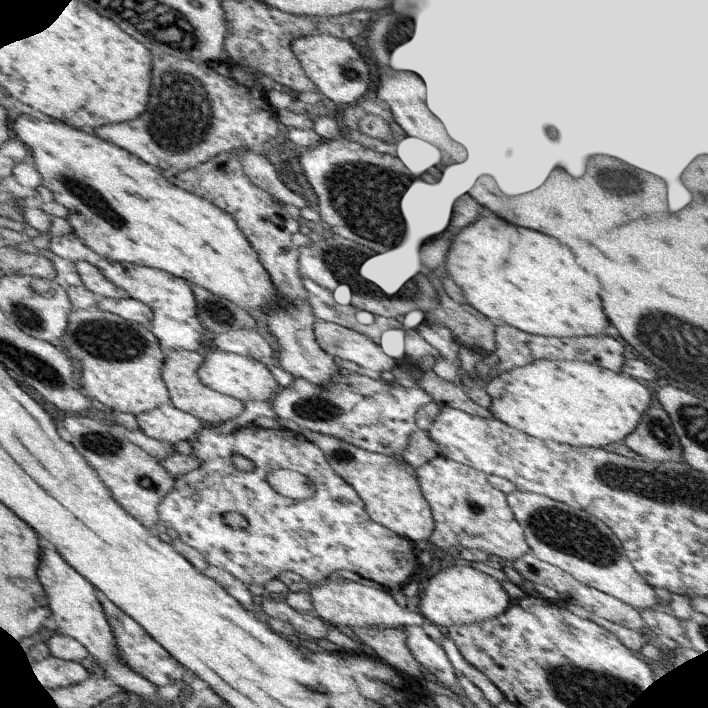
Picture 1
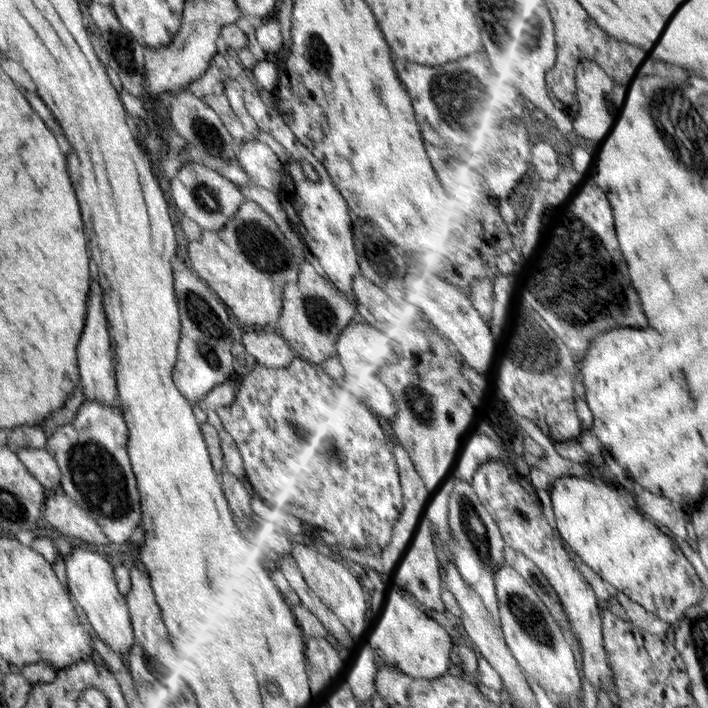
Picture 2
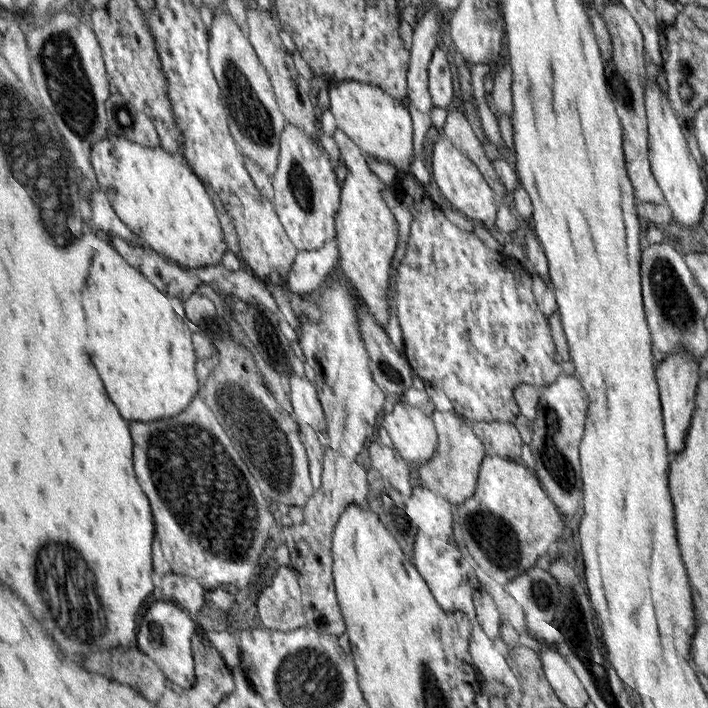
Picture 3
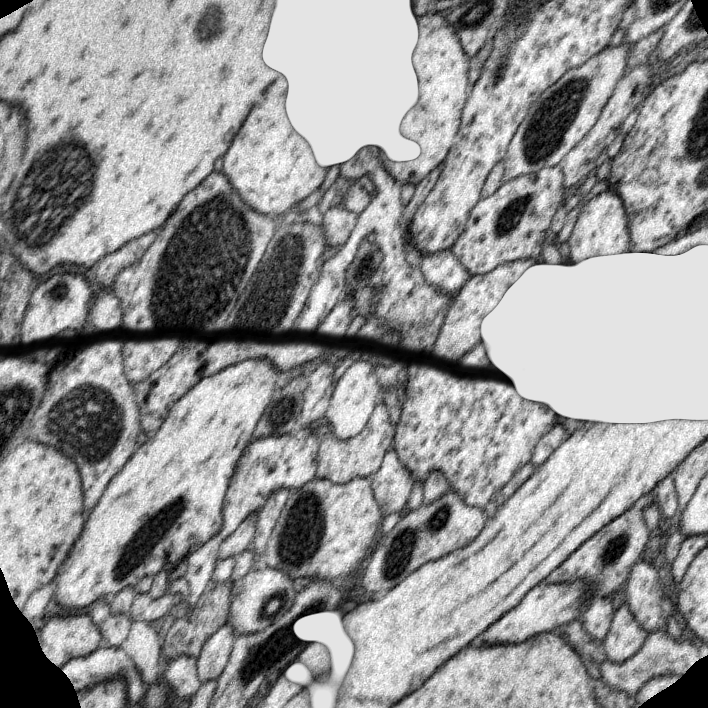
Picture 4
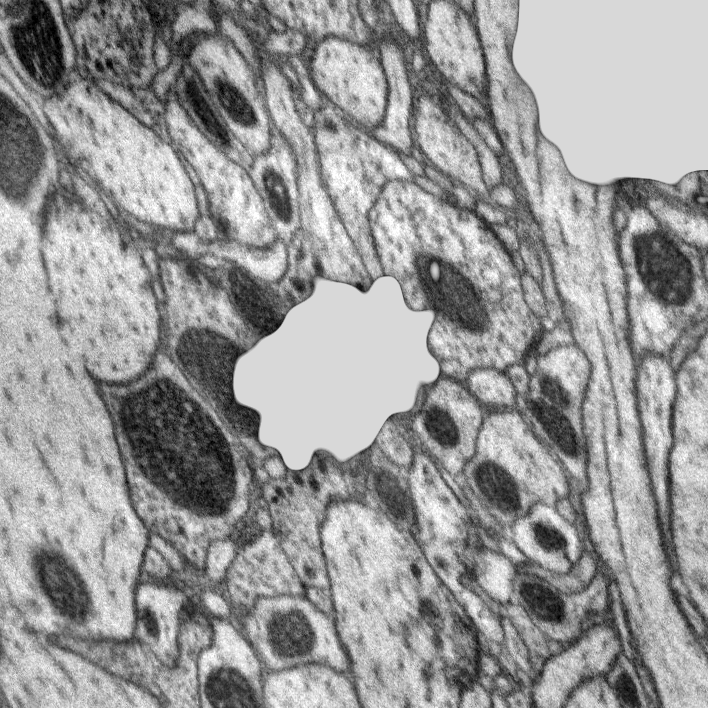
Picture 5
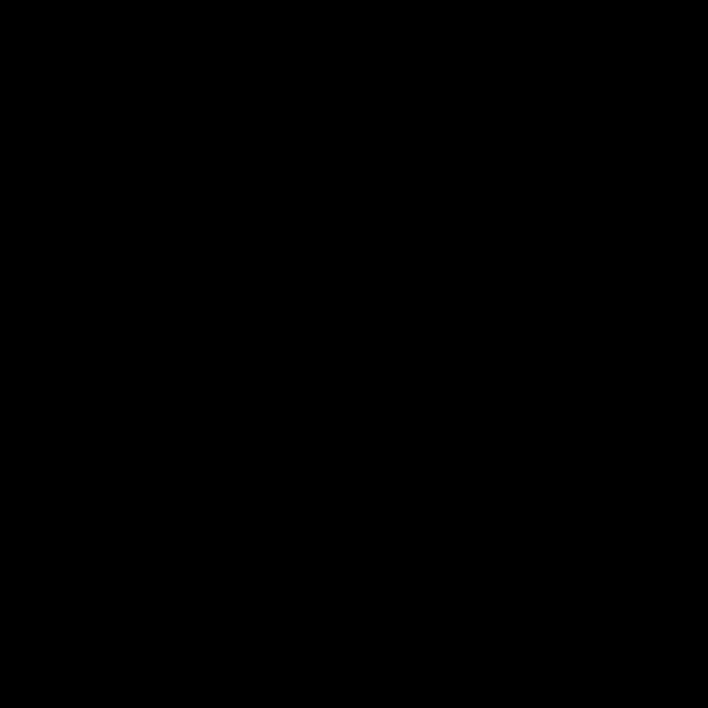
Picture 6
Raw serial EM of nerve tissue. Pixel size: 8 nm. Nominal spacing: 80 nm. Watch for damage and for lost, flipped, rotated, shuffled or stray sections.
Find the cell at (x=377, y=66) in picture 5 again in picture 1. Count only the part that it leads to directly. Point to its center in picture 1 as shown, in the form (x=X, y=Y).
(x=455, y=596)

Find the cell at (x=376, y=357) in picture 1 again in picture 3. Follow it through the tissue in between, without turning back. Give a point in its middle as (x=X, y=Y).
(x=305, y=398)

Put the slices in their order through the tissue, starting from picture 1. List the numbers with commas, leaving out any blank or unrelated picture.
1, 4, 3, 2, 5

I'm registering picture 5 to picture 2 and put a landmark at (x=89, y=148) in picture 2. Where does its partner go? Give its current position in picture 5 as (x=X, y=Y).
(x=663, y=595)

